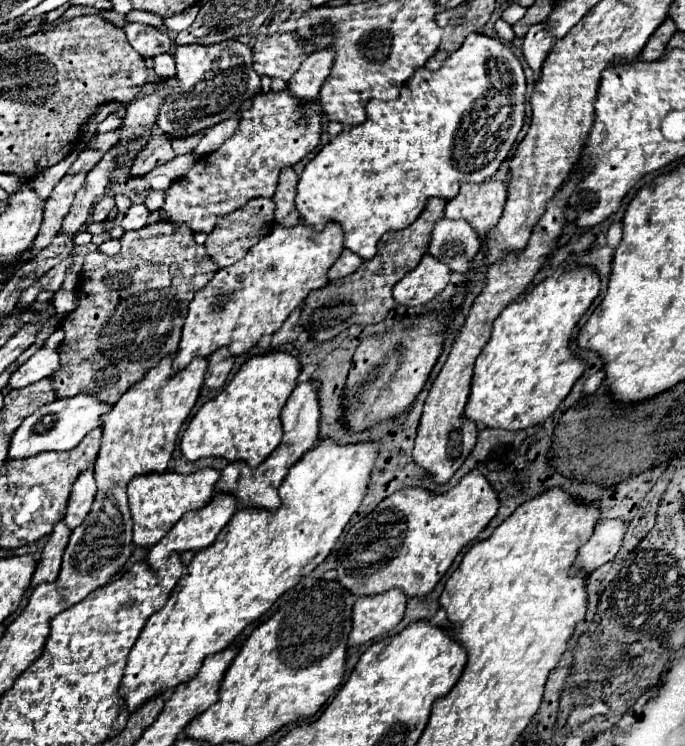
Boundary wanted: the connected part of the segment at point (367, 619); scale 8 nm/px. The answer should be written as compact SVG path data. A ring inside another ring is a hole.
M388 590L380 596L356 598L348 648L362 646L370 640L386 636L392 628L402 622L406 602L408 598L400 590Z

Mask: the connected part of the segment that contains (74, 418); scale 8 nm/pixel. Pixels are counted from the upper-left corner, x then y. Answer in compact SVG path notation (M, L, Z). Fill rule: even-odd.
M78 394L78 396L72 396L72 398L62 398L62 400L56 400L48 406L42 406L38 408L34 414L30 414L22 426L16 430L16 434L12 436L12 444L10 444L10 452L8 452L8 458L10 460L20 460L20 458L26 458L26 456L36 456L40 452L46 452L46 450L54 450L54 452L62 452L62 450L72 450L90 430L102 426L102 414L110 412L112 406L98 400L96 396L92 394ZM44 416L54 416L54 422L52 426L44 426Z

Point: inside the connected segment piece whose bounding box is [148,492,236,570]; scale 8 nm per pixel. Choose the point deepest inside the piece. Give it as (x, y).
(197, 530)

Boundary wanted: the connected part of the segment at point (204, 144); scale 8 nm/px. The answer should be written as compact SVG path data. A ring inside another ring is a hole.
M226 120L226 122L220 122L220 124L208 128L204 138L196 146L194 154L196 156L206 156L206 154L218 150L224 144L224 140L228 140L236 132L236 126L238 126L238 120Z

